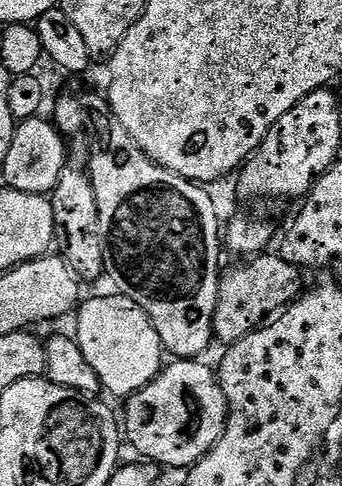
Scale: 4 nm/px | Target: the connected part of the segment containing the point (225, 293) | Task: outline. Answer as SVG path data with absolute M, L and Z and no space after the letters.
M263 252L251 257L243 266L234 266L218 280L218 299L214 313L214 337L229 348L258 329L271 316L286 309L303 293L303 271L277 253Z

